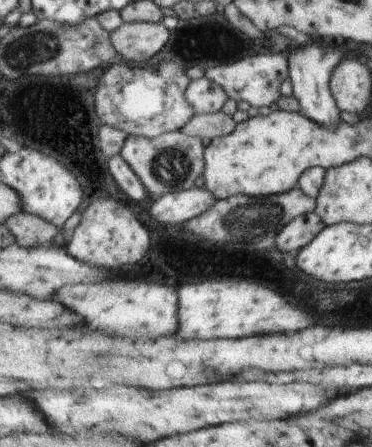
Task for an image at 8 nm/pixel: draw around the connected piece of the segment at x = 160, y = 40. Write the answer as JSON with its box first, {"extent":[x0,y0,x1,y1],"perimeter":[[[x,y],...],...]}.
{"extent":[110,23,169,64],"perimeter":[[[123,23],[110,32],[115,51],[127,62],[139,64],[157,55],[169,41],[169,31],[157,23]]]}

